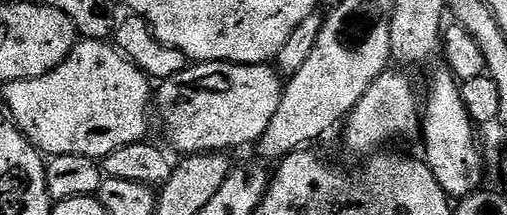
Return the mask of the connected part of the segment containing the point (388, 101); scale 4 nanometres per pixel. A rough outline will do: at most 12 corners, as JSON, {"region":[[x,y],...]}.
{"region":[[387,71],[344,122],[346,149],[370,155],[420,129],[420,93]]}

